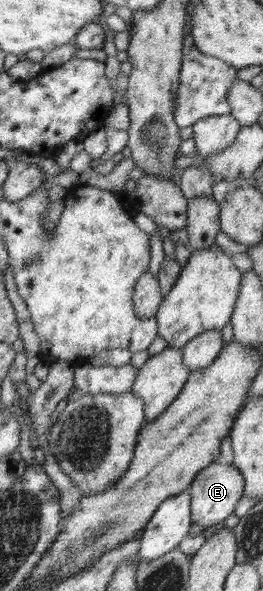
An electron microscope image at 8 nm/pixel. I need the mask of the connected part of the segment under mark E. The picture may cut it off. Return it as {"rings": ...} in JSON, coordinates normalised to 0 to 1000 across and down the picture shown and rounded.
{"rings":[[[810,782],[734,809],[730,819],[711,831],[726,839],[730,885],[783,893],[814,885],[852,882],[890,866],[909,846],[928,838],[928,807],[882,785]]]}

